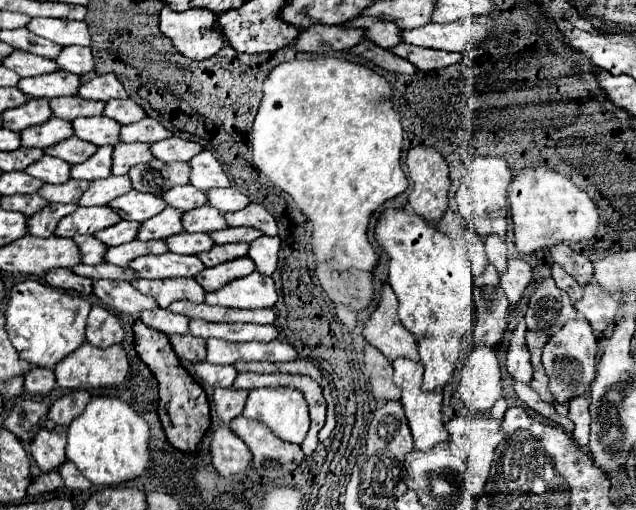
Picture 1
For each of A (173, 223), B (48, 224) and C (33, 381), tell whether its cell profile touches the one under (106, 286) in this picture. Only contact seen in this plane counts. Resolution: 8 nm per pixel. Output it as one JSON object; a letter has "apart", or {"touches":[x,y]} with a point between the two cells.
{"A":"apart","B":"apart","C":"apart"}

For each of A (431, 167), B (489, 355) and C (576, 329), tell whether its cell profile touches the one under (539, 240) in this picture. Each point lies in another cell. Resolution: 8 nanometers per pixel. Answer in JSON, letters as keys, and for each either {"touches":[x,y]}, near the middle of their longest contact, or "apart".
{"A":"apart","B":"apart","C":"apart"}

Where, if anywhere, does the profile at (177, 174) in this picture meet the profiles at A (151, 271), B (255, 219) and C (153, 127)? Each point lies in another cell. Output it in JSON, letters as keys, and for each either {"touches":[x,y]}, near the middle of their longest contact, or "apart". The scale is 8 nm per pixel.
{"A":"apart","B":"apart","C":"apart"}

